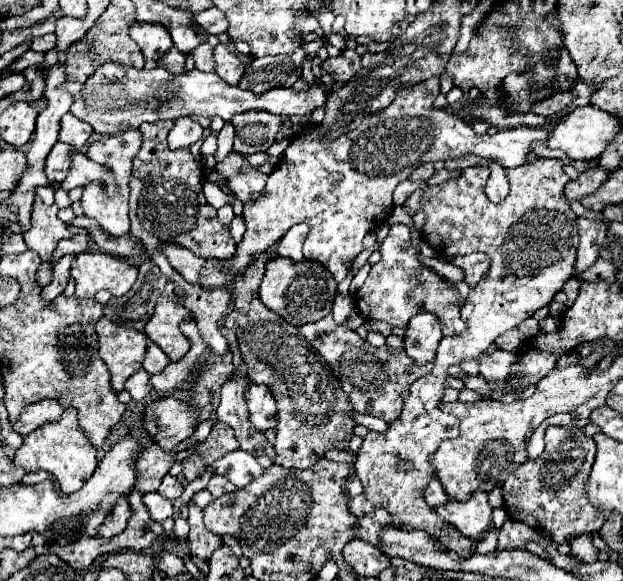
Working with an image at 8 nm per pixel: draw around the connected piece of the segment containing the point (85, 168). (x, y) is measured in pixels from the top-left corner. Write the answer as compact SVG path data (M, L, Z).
M76 151L76 153L70 155L70 169L68 169L66 179L60 183L60 187L70 191L74 187L84 187L86 181L94 181L94 179L98 179L106 185L106 193L110 193L110 195L118 193L112 173L106 167L90 161L86 155Z

